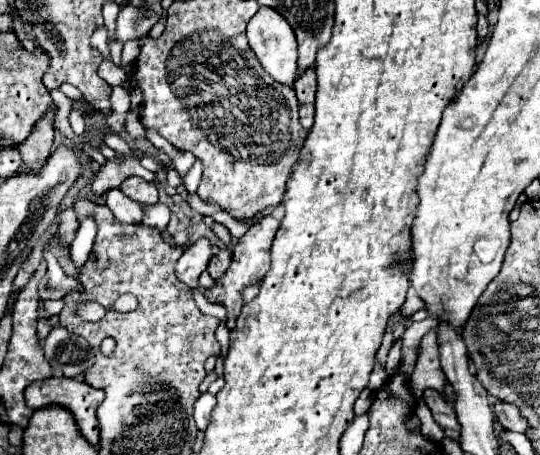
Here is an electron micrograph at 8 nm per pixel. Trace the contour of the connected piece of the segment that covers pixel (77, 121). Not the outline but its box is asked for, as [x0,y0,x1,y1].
[68,102,86,136]

